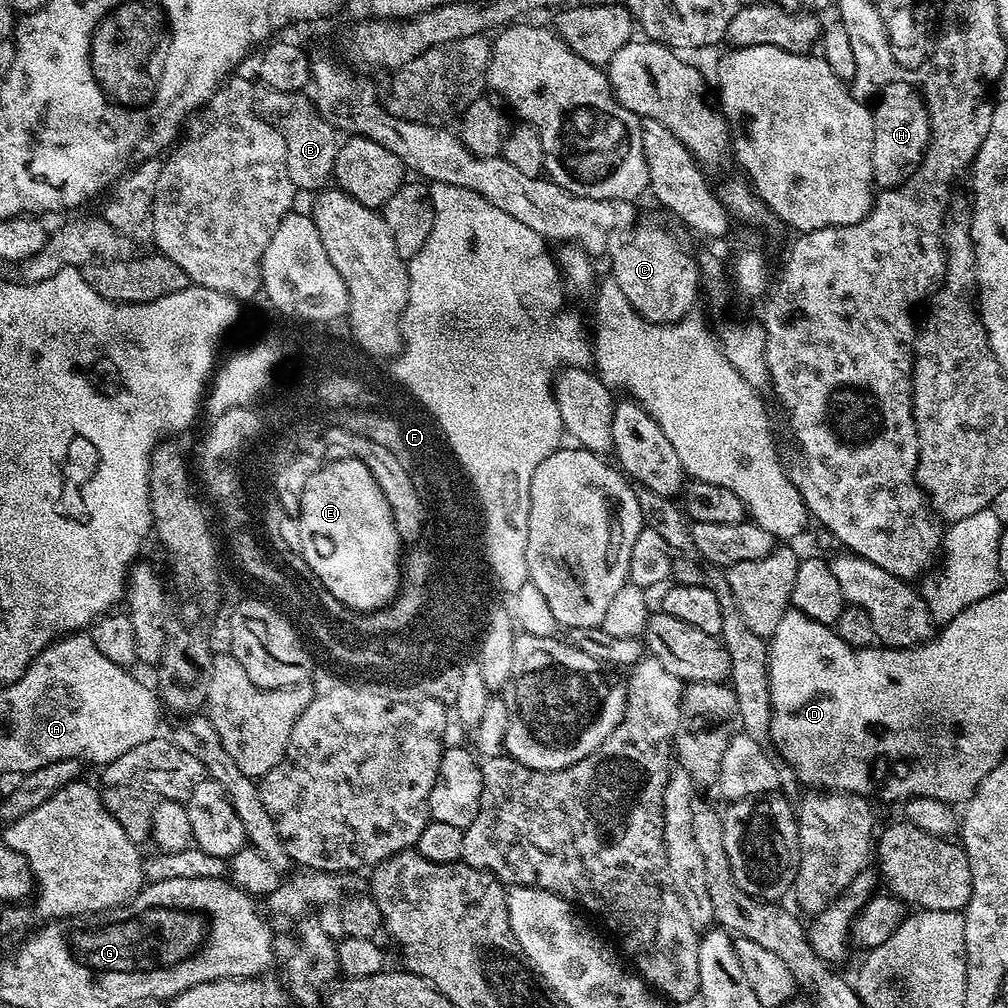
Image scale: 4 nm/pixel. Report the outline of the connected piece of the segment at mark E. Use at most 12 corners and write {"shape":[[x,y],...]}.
{"shape":[[355,456],[305,486],[326,590],[374,612],[400,589],[402,541]]}

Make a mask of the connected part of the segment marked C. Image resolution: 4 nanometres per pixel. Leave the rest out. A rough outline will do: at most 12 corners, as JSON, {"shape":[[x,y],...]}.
{"shape":[[644,224],[610,274],[639,316],[675,324],[702,277],[672,232]]}

